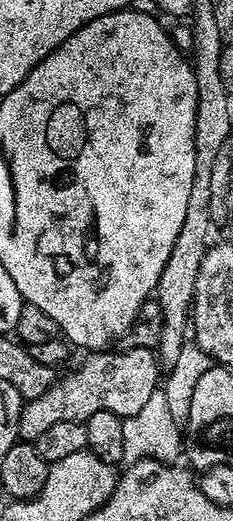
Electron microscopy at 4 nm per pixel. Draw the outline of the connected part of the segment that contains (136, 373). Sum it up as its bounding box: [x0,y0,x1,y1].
[19,346,160,442]

